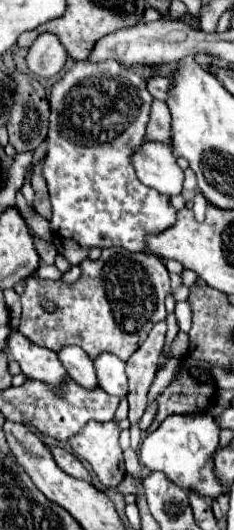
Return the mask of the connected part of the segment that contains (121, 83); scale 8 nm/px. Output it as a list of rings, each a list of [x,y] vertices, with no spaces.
[[[76,61],[74,67],[54,83],[50,93],[50,129],[48,153],[44,161],[44,179],[52,201],[52,231],[60,237],[70,237],[82,247],[124,247],[128,251],[144,251],[144,235],[168,229],[176,221],[176,209],[168,197],[138,181],[130,163],[132,151],[144,141],[152,95],[146,91],[150,67],[122,67],[116,61],[92,65]]]

